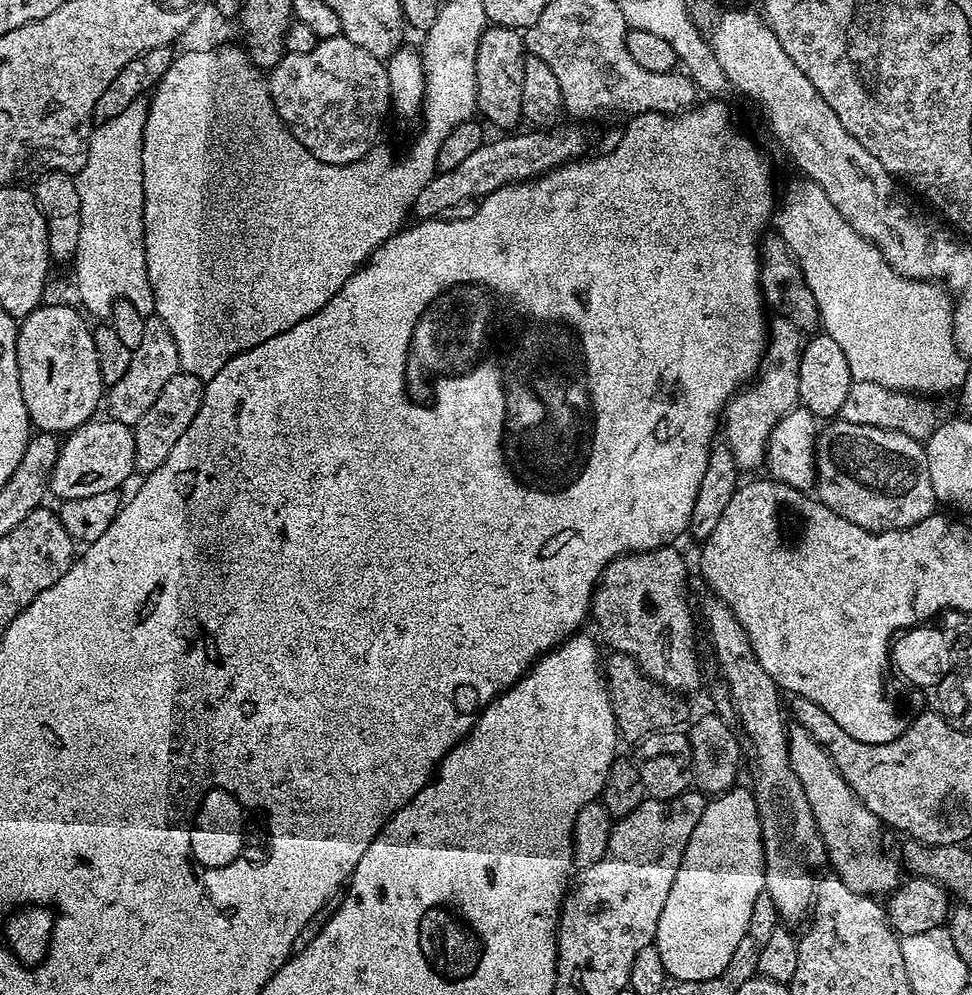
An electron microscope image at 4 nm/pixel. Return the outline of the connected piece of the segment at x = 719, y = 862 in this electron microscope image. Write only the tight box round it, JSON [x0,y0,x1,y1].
[654,786,764,979]

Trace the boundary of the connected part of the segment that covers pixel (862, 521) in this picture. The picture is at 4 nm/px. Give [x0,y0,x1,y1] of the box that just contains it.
[816,418,938,532]

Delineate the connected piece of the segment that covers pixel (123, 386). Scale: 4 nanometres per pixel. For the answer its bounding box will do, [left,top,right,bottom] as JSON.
[107,315,181,425]

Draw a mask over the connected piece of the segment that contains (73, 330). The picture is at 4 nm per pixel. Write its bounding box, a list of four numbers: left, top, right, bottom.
[16,304,106,434]

